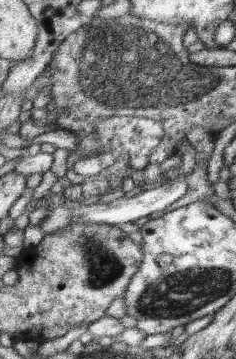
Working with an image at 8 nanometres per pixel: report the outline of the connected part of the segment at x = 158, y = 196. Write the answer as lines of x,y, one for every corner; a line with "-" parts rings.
169,181
166,184
160,182
154,186
147,187
142,193
134,197
123,197
108,204
84,205
78,209
66,209
66,207
56,207
50,211
50,216
39,224
43,233
49,234
58,228
63,228
70,222
90,222
90,223
107,223
110,225
121,226
125,223
134,223
138,219
147,217
158,211
163,211
174,202
180,200
187,193
187,183
185,181

